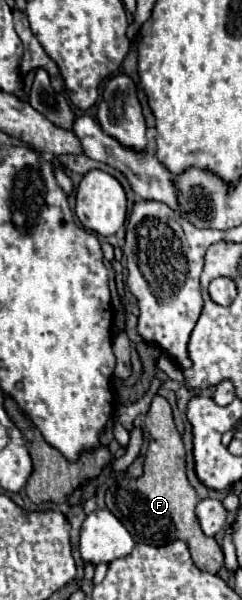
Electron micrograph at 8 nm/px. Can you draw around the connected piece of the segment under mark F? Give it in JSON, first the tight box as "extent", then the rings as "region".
{"extent":[105,395,223,575],"region":[[[155,395],[145,419],[145,427],[151,437],[149,449],[145,453],[145,473],[135,481],[125,477],[119,479],[115,485],[115,497],[105,497],[107,507],[111,513],[115,513],[115,517],[119,517],[119,521],[123,521],[123,525],[127,525],[127,531],[137,543],[161,547],[171,541],[183,541],[191,551],[193,563],[201,571],[215,575],[223,567],[223,549],[215,537],[207,537],[201,531],[199,519],[195,515],[197,493],[185,473],[185,445],[173,423],[173,413],[167,399]]]}

